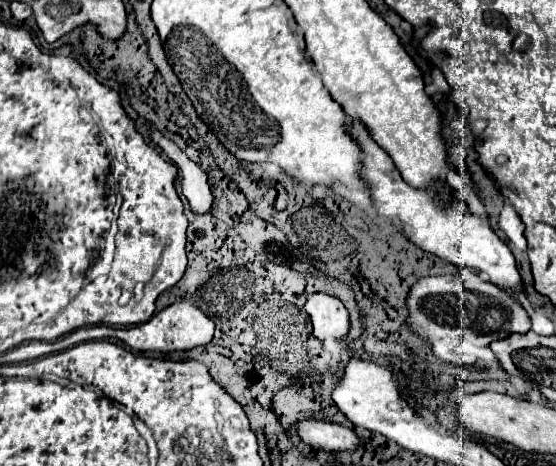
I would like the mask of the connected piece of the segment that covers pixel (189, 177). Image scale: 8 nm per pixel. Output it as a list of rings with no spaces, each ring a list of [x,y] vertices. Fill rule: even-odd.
[[[150,125],[150,139],[176,163],[180,175],[182,175],[182,193],[190,201],[192,211],[196,213],[208,213],[212,209],[212,193],[208,187],[206,173],[186,157],[184,151],[180,151],[170,139],[166,139],[154,125]]]

